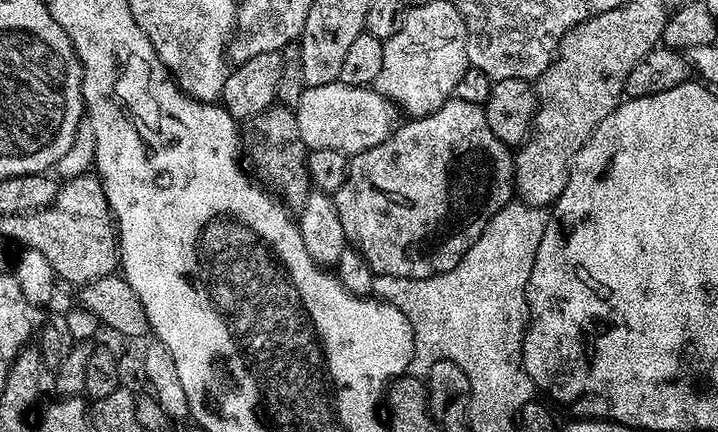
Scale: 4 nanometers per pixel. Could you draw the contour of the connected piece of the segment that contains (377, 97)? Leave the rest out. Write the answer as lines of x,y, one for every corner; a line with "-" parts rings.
337,82
326,86
305,87
294,111
298,134
302,134
305,148
338,150
349,158
357,156
370,146
386,142
386,138
392,135
398,124
393,105
372,86
359,88

